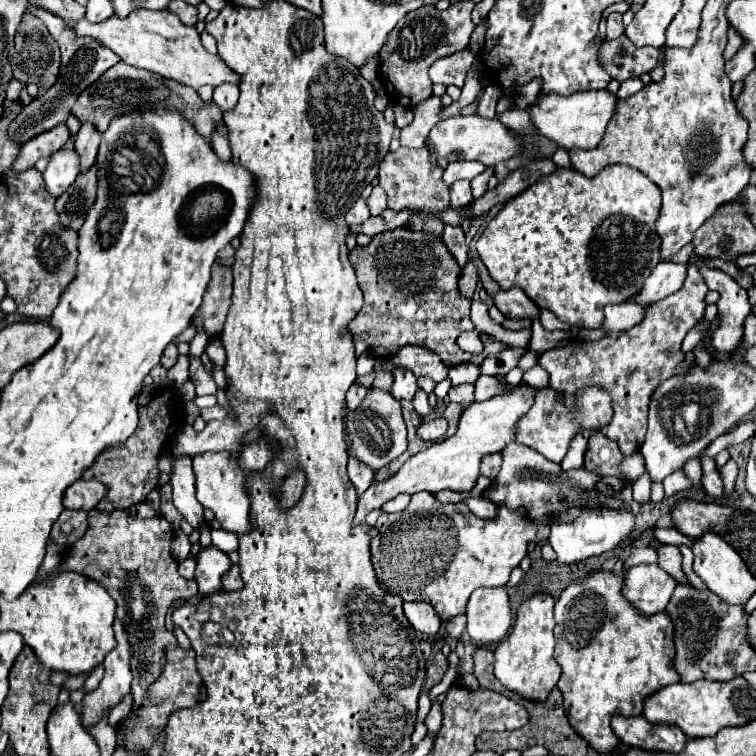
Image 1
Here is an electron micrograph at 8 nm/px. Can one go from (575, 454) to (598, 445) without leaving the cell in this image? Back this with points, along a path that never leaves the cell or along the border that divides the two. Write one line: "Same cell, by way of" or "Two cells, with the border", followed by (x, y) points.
Two cells, with the border (584, 466), (584, 457), (586, 447), (588, 446), (588, 439), (591, 439), (591, 436), (593, 435), (594, 431)

